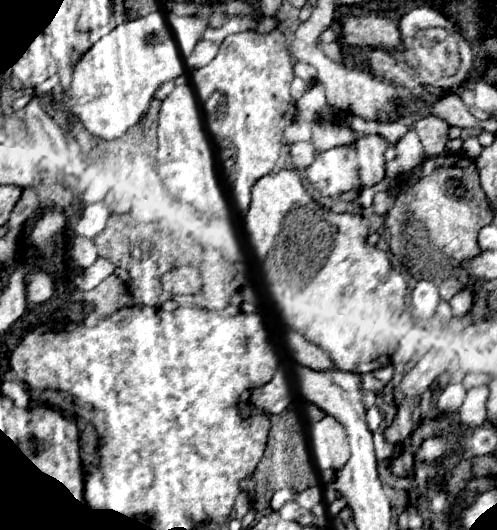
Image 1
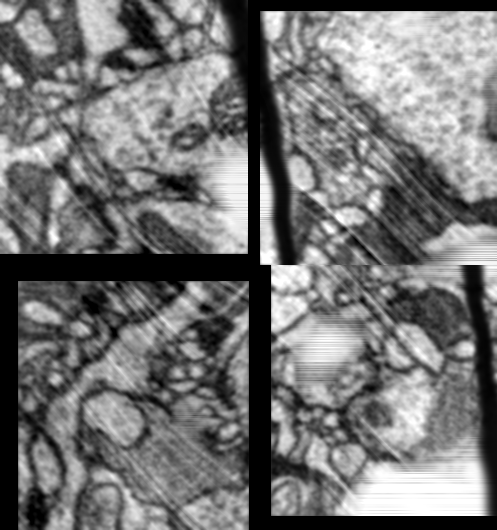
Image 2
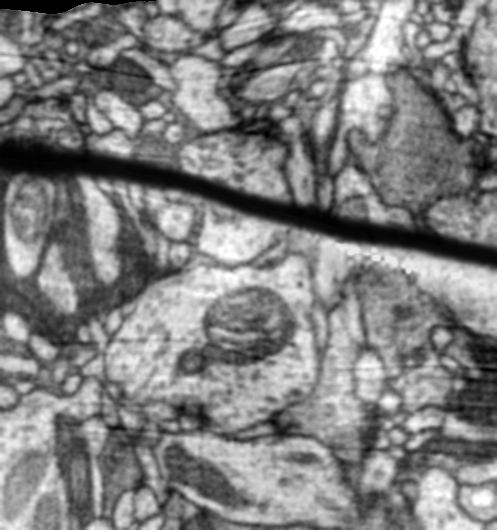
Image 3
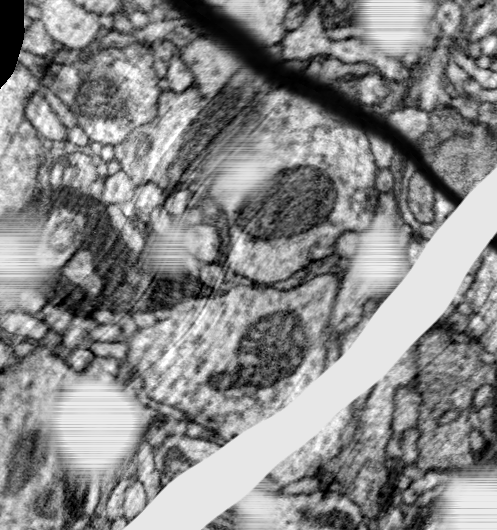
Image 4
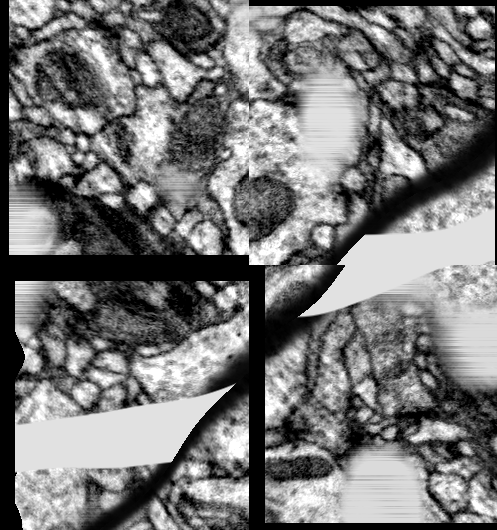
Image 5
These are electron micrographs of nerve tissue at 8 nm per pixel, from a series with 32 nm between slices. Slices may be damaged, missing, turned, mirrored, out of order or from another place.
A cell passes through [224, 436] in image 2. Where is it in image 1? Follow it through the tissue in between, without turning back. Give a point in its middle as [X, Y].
[291, 511]

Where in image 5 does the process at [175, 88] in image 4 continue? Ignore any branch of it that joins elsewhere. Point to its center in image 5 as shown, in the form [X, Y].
[147, 67]

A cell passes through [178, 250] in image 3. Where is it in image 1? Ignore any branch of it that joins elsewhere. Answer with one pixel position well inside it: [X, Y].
[302, 155]

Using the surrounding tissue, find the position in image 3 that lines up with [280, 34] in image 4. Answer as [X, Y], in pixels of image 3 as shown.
[217, 29]

